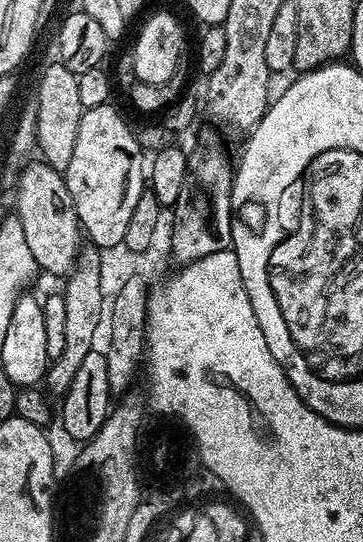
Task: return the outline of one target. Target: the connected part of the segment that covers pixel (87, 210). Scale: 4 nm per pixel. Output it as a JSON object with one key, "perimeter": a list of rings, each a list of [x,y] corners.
{"perimeter":[[[105,103],[95,107],[87,107],[80,117],[80,133],[76,133],[76,146],[72,152],[72,161],[64,172],[68,185],[68,193],[72,193],[72,205],[76,205],[76,217],[82,225],[85,238],[93,246],[101,249],[106,246],[120,245],[125,241],[128,221],[135,212],[136,203],[148,183],[148,175],[144,170],[144,150],[137,143],[137,137],[132,127],[126,124],[126,119],[114,108]]]}

